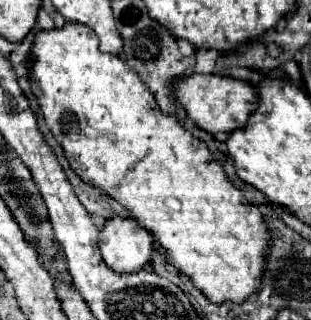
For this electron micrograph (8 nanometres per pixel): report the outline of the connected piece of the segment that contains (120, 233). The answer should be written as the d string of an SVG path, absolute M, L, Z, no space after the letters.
M114 217L100 233L100 251L106 265L122 275L138 273L150 265L152 235L134 219Z

